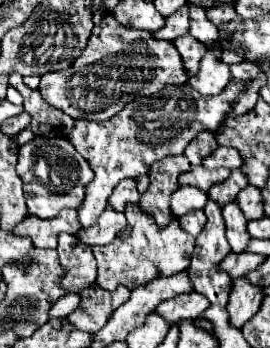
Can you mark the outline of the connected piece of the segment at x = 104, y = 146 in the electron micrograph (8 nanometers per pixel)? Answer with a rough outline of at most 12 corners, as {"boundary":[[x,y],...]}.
{"boundary":[[243,82],[133,98],[105,122],[75,120],[95,178],[79,208],[95,226],[123,178],[215,132]]}

